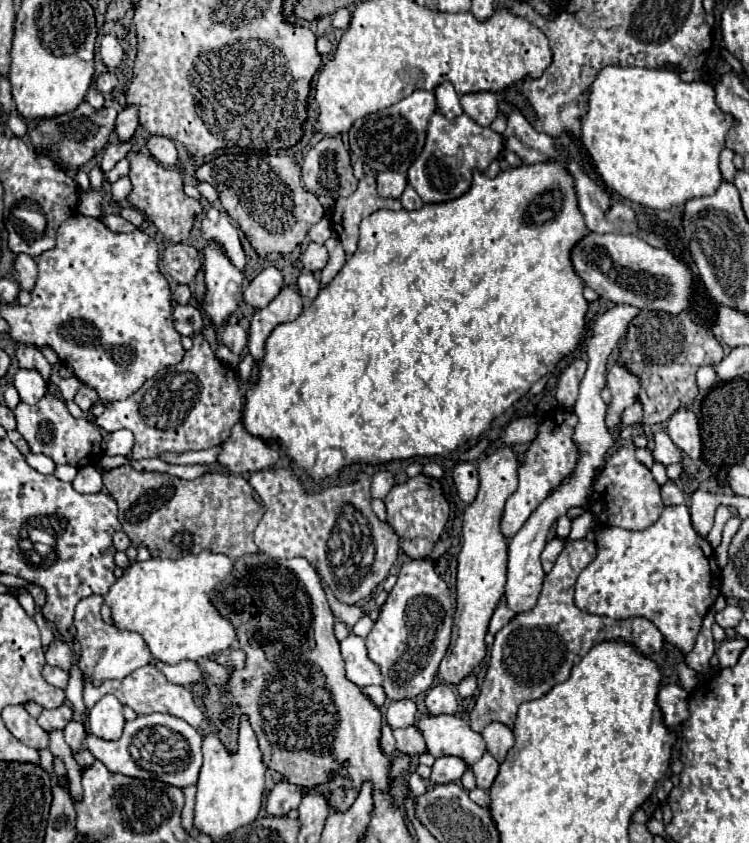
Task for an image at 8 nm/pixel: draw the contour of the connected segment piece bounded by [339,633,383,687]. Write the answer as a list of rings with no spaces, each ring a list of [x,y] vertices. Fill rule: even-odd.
[[[349,633],[349,637],[339,643],[339,647],[345,661],[345,677],[351,683],[355,683],[357,687],[383,683],[383,675],[379,667],[367,657],[367,647],[361,637]]]

